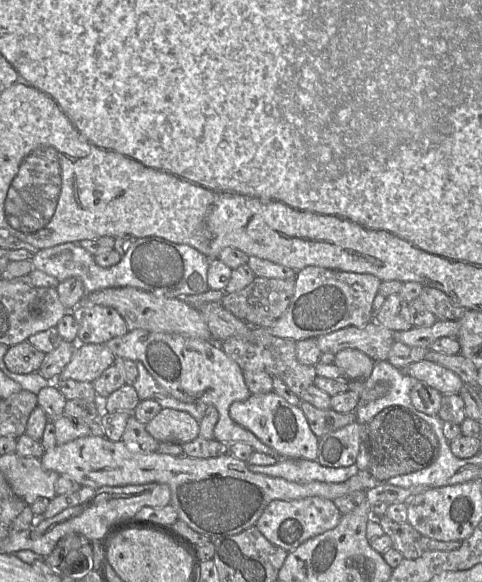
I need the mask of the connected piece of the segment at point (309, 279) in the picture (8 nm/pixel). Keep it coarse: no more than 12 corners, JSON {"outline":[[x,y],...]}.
{"outline":[[306,266],[265,329],[297,342],[373,321],[372,274]]}

